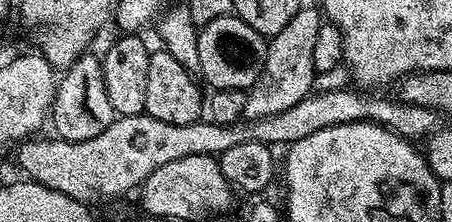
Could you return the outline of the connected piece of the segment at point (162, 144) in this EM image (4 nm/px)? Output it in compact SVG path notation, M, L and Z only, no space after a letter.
M355 88L352 89L328 89L325 93L313 91L298 103L294 103L294 107L278 111L278 115L270 115L257 121L241 119L233 125L206 123L202 120L181 125L162 123L162 119L154 119L145 112L129 117L117 117L110 123L110 127L106 127L106 131L102 131L102 135L94 135L94 139L25 140L18 149L20 165L24 168L25 178L50 187L62 195L70 195L70 199L75 201L93 203L92 201L98 200L99 197L120 197L132 188L133 192L144 184L146 178L154 175L158 167L166 167L166 163L174 163L174 159L186 159L186 155L216 157L237 143L261 141L264 145L287 147L298 139L306 139L306 135L314 135L314 131L345 125L351 121L370 121L383 125L400 137L409 139L417 139L416 137L420 136L423 138L433 128L434 117L429 110L420 109L417 105L407 105L402 100L387 101L384 97L376 97L380 95L365 95Z

